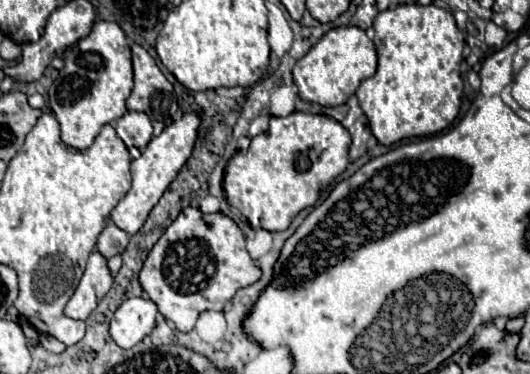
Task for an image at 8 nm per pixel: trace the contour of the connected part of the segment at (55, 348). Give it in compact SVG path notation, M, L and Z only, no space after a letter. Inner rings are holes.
M42 335L41 344L47 350L49 350L55 354L60 354L66 349L66 346L63 343L61 343L55 337L50 336L50 335Z

